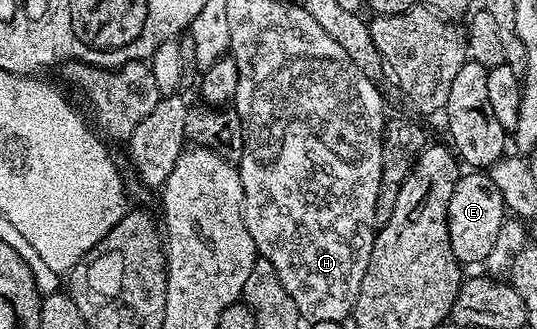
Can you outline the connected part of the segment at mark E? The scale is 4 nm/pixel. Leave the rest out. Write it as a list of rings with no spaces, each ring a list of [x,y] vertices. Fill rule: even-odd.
[[[484,170],[465,171],[457,180],[448,202],[448,233],[454,258],[464,266],[483,265],[490,250],[494,250],[498,230],[502,230],[505,219],[504,196],[498,186],[494,186],[491,175]]]

